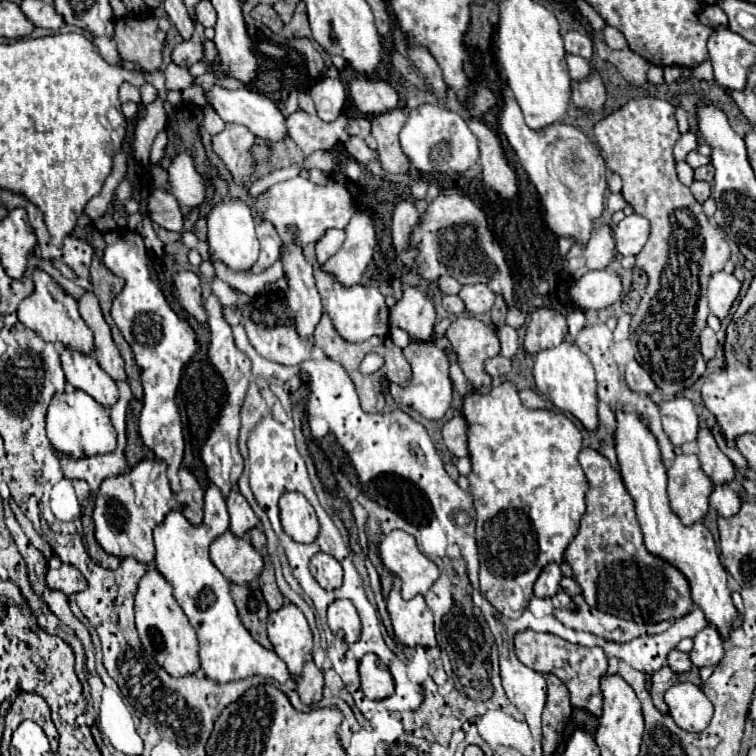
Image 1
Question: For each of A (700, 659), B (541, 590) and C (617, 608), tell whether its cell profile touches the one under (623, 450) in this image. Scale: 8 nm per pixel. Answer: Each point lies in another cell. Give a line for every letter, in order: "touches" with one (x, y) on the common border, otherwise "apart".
A: touches (717, 629)
B: apart
C: touches (643, 538)

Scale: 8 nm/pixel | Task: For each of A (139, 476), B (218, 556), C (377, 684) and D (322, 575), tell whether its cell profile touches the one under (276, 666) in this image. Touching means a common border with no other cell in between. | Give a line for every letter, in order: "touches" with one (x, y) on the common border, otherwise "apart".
A: touches (184, 516)
B: touches (212, 561)
C: apart
D: apart

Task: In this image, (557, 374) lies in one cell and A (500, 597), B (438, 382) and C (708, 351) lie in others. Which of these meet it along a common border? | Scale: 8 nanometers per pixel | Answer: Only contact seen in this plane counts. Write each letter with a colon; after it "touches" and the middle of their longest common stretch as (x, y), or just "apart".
A: touches (559, 410)
B: apart
C: apart

